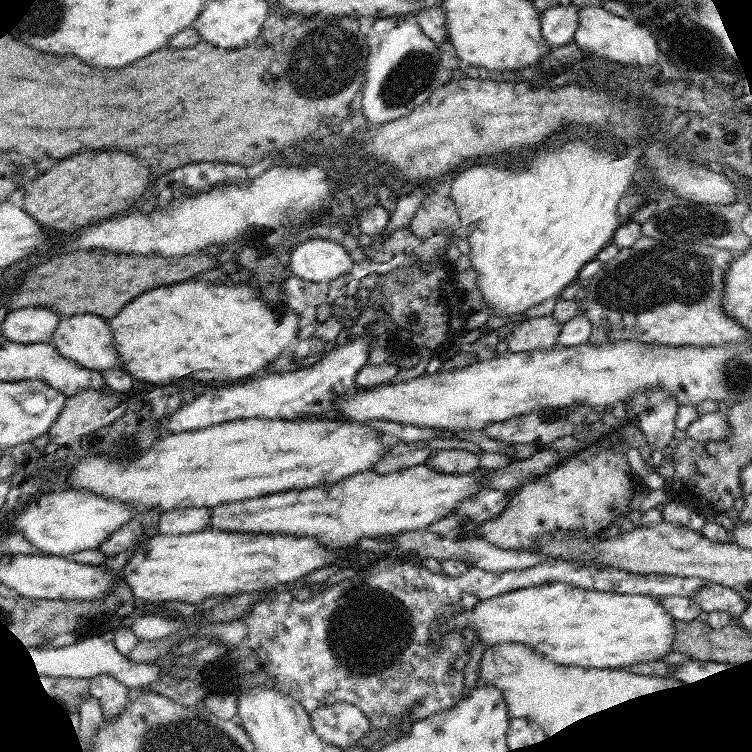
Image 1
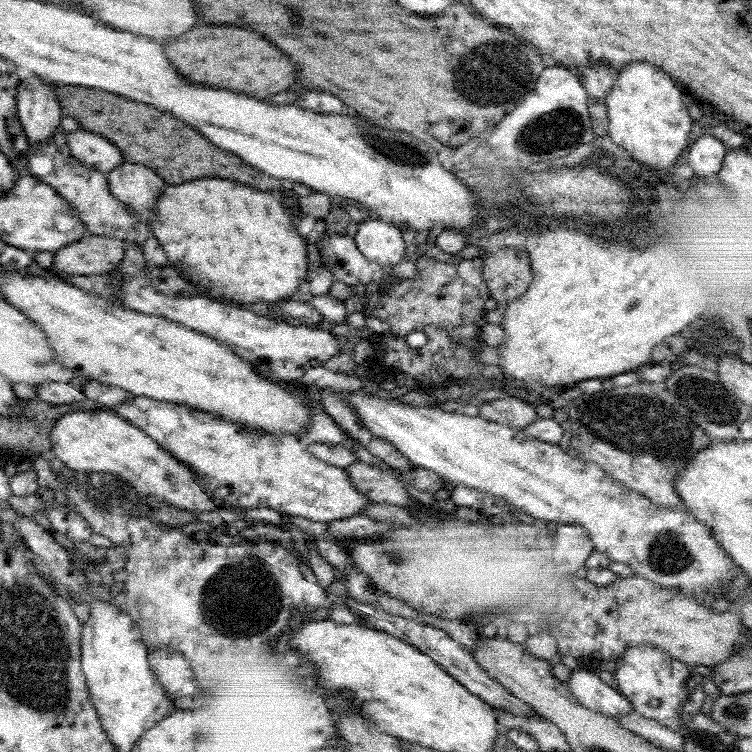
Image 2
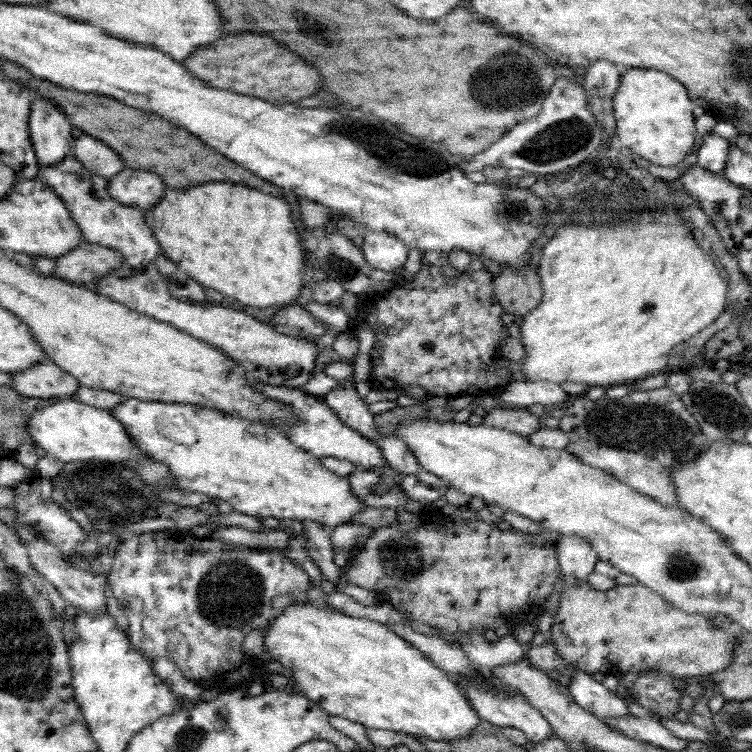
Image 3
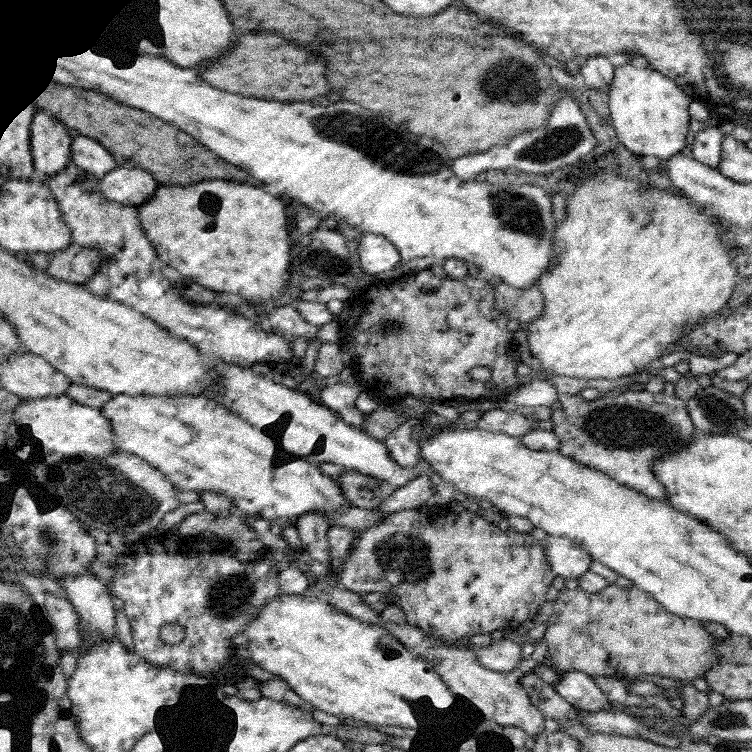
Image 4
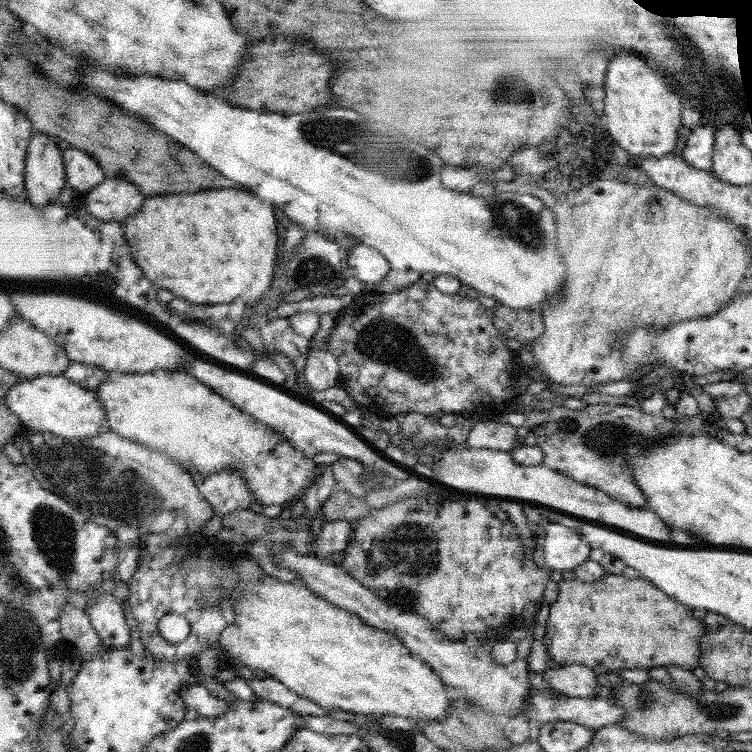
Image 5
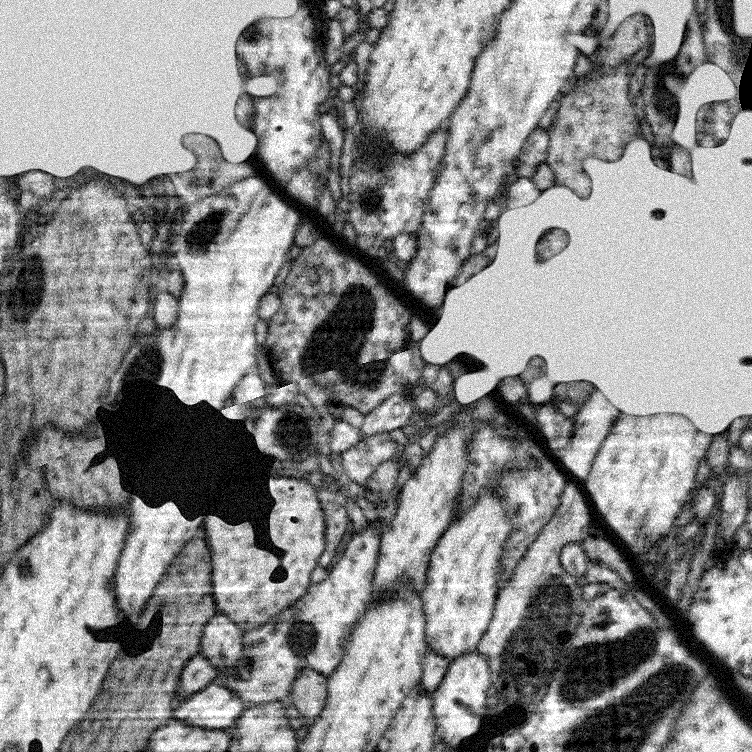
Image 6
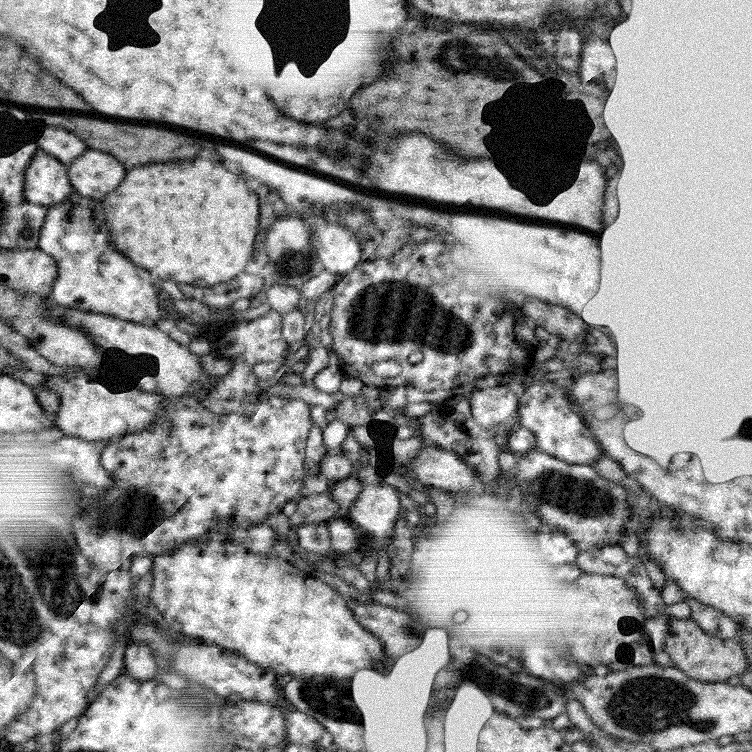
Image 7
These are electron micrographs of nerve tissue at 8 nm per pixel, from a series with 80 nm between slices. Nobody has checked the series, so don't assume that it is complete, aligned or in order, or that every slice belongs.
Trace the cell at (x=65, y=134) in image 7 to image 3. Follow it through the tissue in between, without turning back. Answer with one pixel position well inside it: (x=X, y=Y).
(x=95, y=156)

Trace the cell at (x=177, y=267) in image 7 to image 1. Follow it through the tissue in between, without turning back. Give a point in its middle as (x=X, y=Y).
(x=190, y=335)

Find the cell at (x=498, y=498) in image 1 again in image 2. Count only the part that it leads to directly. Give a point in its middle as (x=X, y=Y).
(x=360, y=526)

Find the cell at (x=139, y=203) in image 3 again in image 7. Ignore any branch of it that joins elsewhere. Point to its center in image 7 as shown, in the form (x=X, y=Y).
(x=93, y=174)

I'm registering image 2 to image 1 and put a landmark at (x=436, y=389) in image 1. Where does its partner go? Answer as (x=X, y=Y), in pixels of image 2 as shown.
(x=399, y=410)

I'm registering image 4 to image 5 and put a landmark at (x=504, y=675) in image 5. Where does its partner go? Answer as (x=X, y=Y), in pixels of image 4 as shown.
(x=501, y=682)

